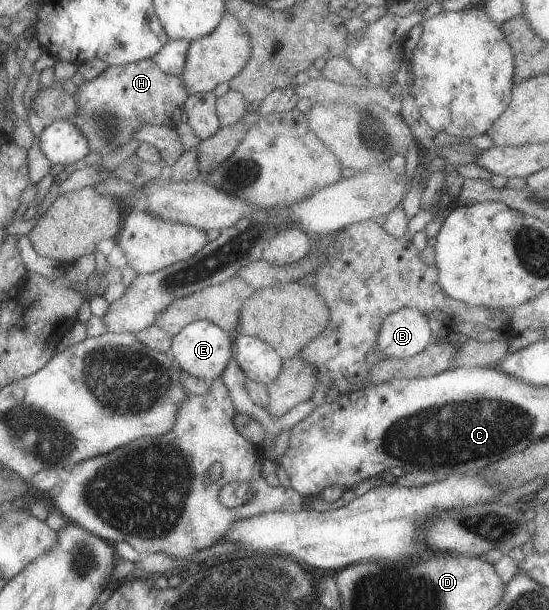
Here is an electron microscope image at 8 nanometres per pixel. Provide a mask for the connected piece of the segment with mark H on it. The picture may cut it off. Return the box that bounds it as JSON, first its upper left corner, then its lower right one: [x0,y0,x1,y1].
[71,58,191,156]

